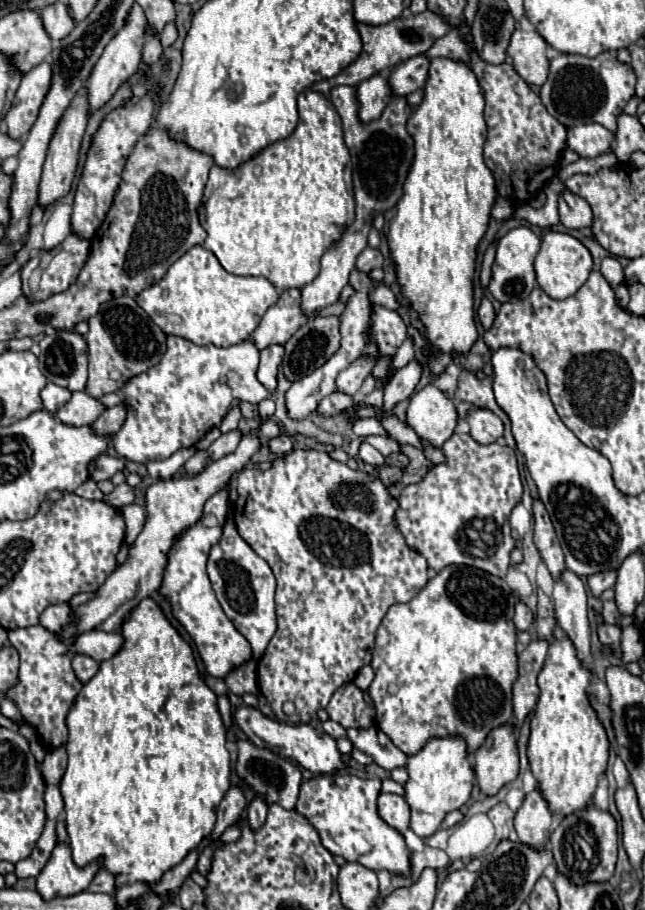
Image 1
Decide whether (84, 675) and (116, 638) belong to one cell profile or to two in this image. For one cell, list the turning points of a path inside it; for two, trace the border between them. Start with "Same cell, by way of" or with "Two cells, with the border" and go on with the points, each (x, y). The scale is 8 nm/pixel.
Two cells, with the border (75, 654), (84, 654), (88, 657), (92, 657), (92, 659), (95, 659), (99, 664)

